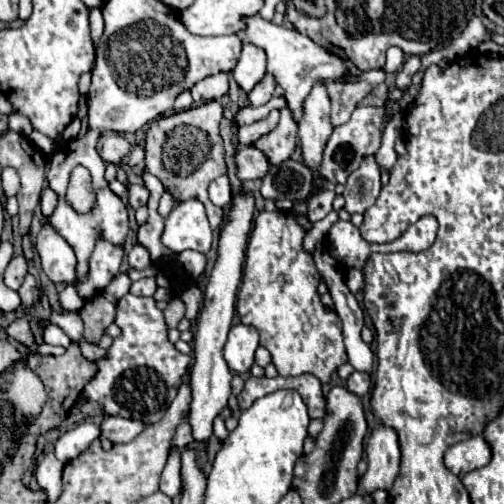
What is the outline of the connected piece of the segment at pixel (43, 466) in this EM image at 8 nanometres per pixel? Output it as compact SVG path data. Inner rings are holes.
M46 454L38 462L36 478L40 488L46 492L48 502L54 502L62 494L62 468L64 464L54 454Z

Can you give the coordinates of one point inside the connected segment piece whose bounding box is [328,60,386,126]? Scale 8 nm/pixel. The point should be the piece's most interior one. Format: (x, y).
(344, 98)

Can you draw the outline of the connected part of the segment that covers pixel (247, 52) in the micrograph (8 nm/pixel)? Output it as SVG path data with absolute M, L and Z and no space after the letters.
M244 44L238 64L232 70L232 76L236 80L236 84L244 90L250 92L266 74L266 54L264 50L260 50L258 46L252 44Z

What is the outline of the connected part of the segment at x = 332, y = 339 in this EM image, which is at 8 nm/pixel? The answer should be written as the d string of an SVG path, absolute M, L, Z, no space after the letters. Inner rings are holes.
M278 210L258 214L246 248L236 312L240 322L258 330L260 346L270 352L280 376L300 376L308 372L322 384L328 384L336 368L348 360L342 340L342 322L336 312L320 302L316 286L322 276L312 256L304 252L302 238L304 230L296 222L296 214Z

